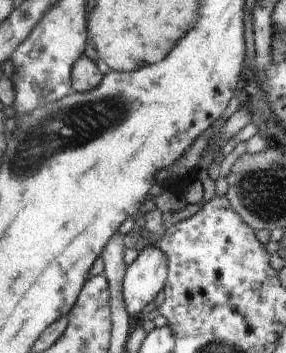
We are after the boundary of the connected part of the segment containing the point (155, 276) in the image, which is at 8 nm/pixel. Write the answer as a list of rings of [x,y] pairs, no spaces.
[[[148,245],[127,265],[123,277],[123,300],[130,316],[140,317],[143,308],[154,300],[167,282],[167,256],[161,249]]]

